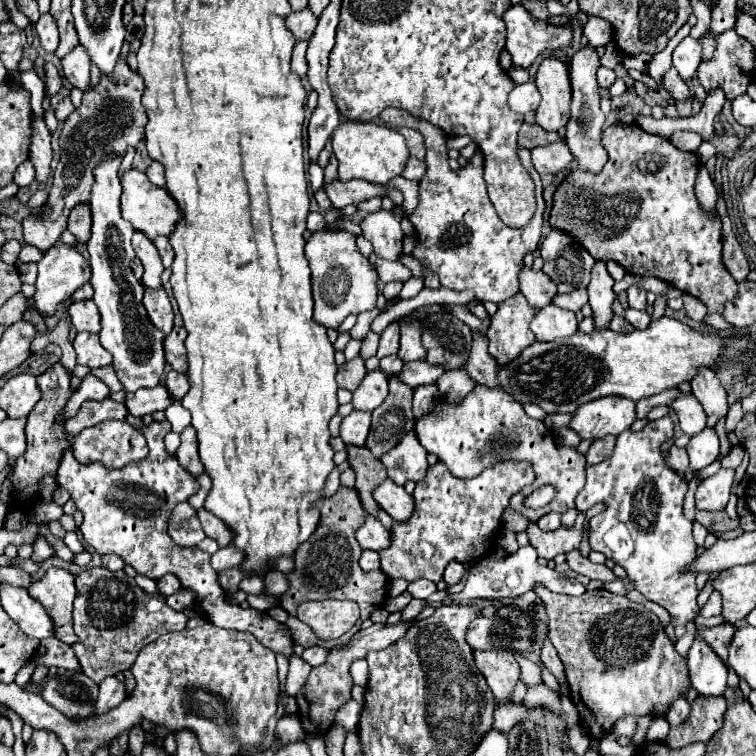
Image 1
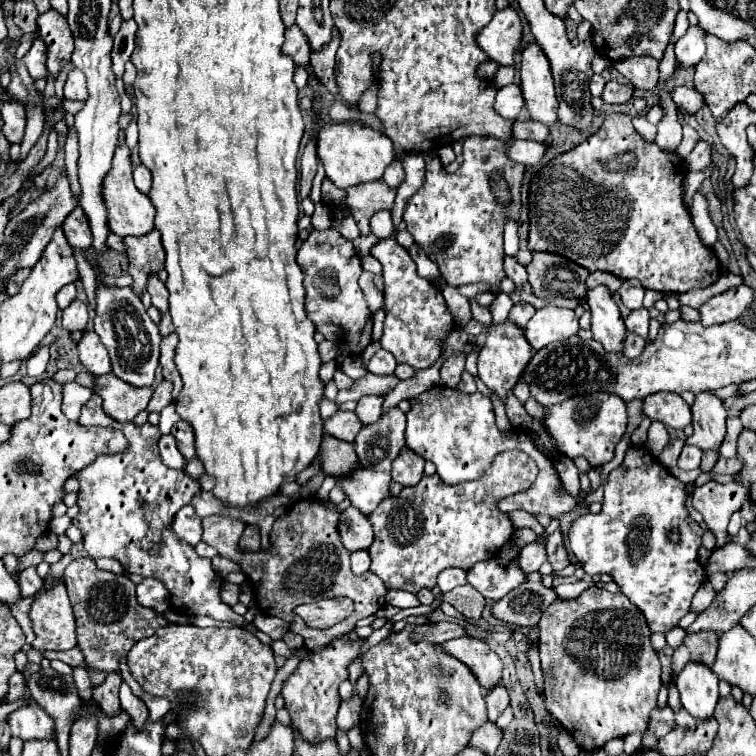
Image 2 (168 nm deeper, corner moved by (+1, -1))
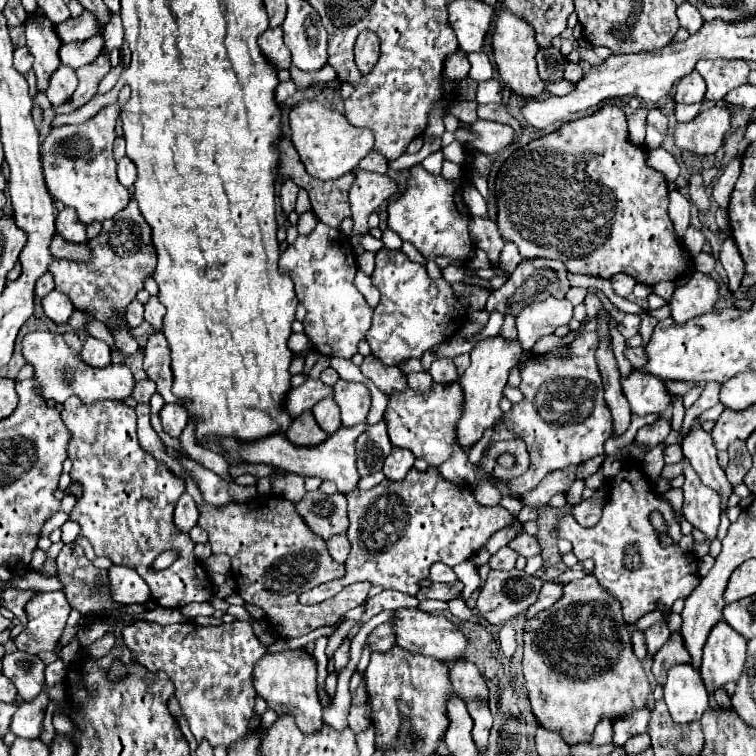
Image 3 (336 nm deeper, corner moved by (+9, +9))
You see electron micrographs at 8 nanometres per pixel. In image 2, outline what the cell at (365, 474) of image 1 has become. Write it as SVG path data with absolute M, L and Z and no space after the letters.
M323 434L323 444L319 450L321 468L325 474L331 476L343 476L349 474L357 466L357 454L353 444L341 442L329 434Z

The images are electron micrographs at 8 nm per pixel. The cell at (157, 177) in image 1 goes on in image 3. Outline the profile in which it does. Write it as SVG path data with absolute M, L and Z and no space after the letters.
M123 156L117 162L117 178L125 188L133 188L133 182L137 178L137 166L133 166L133 162L127 156Z

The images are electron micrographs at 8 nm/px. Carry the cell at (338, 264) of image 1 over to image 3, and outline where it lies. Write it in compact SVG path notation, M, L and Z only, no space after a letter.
M319 222L309 236L299 236L295 244L281 254L279 268L289 272L295 284L295 294L307 310L303 326L305 334L309 334L309 338L315 342L315 350L341 358L351 358L357 354L359 342L365 338L367 328L371 328L373 310L353 286L357 262L349 250L345 234L339 228Z

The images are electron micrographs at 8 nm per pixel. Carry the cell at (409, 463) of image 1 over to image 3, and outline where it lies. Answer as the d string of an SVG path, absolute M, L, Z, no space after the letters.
M393 448L393 452L385 458L383 474L387 480L403 480L405 474L413 468L413 462L415 462L415 456L411 454L411 450Z

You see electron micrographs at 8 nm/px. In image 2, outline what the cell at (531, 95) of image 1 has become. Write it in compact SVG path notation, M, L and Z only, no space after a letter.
M509 84L497 92L495 112L499 112L499 116L503 116L507 120L515 120L523 104L525 104L525 100L521 96L521 88L517 84Z

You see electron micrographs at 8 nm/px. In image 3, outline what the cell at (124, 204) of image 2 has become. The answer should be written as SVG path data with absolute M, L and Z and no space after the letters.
M111 104L105 110L101 110L97 116L87 120L85 124L79 126L59 126L49 132L49 136L41 144L41 160L43 160L43 172L45 172L45 182L49 188L49 194L53 200L61 200L65 206L71 206L77 210L79 220L83 224L103 222L111 220L117 212L127 208L131 200L131 192L119 184L117 180L117 162L113 154L113 142L115 142L115 122L117 116L121 114L119 104Z

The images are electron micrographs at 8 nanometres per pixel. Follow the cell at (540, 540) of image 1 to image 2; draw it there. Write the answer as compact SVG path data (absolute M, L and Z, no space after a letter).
M533 542L521 548L517 562L519 562L519 568L523 568L523 572L527 574L537 572L539 566L545 562L545 542Z

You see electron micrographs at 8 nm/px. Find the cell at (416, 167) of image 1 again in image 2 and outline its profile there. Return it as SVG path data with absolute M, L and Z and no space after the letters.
M393 160L393 162L385 168L383 182L385 182L385 184L389 184L391 188L397 188L397 186L403 182L403 176L405 176L405 172L403 172L401 162L399 162L399 160Z

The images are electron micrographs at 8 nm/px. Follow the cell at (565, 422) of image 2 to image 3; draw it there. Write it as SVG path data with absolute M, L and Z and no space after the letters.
M591 320L585 330L573 340L571 346L571 358L557 358L557 356L547 356L547 358L539 358L533 356L521 370L521 392L525 394L525 400L519 404L513 404L513 408L505 414L503 424L495 426L495 436L491 442L495 440L505 440L505 436L519 436L525 440L527 450L531 454L531 466L527 470L527 474L523 474L523 478L515 478L515 482L509 482L507 486L515 492L515 494L525 494L529 490L533 490L543 478L545 474L559 470L559 468L567 468L569 464L583 464L593 456L603 454L603 444L611 438L613 434L613 418L611 418L611 410L607 408L607 402L603 398L603 384L601 384L601 374L595 362L595 346L597 346L597 330L595 330L595 320Z

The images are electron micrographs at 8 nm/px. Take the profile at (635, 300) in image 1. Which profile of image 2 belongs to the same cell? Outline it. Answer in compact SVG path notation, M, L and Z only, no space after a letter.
M623 280L621 288L619 288L619 296L623 300L623 304L629 308L629 310L637 310L641 308L643 304L643 286L639 284L639 280Z

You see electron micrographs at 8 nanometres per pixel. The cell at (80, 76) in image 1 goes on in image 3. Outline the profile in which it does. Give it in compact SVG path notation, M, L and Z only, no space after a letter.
M61 64L61 66L53 72L45 94L47 94L47 98L51 100L51 104L57 106L57 104L63 104L63 102L67 102L67 100L71 98L71 94L73 94L75 88L77 88L77 84L79 84L79 80L77 80L75 70L69 68L69 66L65 66L65 64Z

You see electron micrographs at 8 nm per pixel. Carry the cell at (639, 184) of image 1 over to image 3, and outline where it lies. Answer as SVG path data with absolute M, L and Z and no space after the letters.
M605 104L603 108L599 108L595 114L585 116L581 120L569 122L565 126L561 126L557 132L547 134L543 138L537 138L533 142L529 142L525 148L517 150L501 168L497 180L495 180L495 192L497 192L497 226L499 232L503 236L503 240L511 240L517 244L519 252L523 258L553 258L553 260L561 260L567 264L569 272L579 272L579 274L591 274L591 276L601 276L601 278L611 278L613 274L625 272L629 276L633 276L637 282L643 282L647 286L655 286L657 282L663 280L671 280L677 282L679 278L687 276L689 272L695 270L693 258L687 252L687 248L681 244L681 240L675 234L673 222L667 214L667 194L669 194L669 184L665 180L665 176L657 170L653 170L647 162L647 148L645 146L637 146L629 140L629 130L627 130L627 120L625 114L619 106L613 104Z

